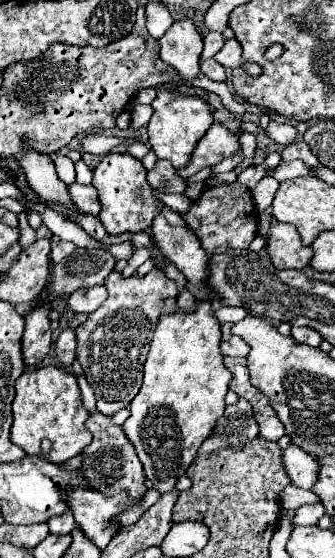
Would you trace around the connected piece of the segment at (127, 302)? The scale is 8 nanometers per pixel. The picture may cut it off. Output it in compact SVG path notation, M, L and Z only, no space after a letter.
M152 269L146 277L134 275L128 279L122 279L120 273L110 273L104 285L108 289L106 303L90 313L86 323L76 329L76 359L94 389L98 411L114 415L116 411L128 407L138 395L152 333L160 315L176 311L178 289L172 279L168 283L168 277L160 269Z

